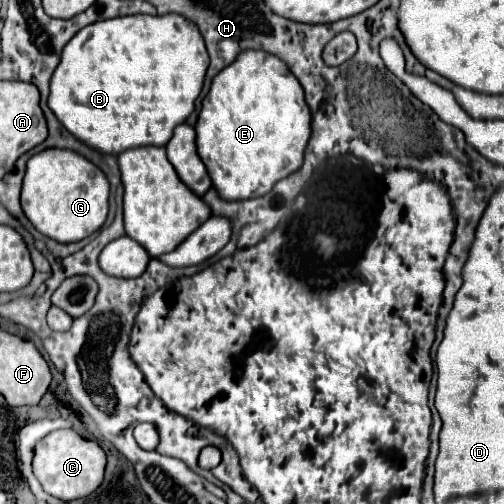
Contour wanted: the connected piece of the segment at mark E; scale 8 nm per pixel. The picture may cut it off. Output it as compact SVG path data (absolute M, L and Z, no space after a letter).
M242 50L236 60L216 76L210 92L202 100L202 110L196 122L198 154L208 168L214 188L224 200L264 196L278 180L294 174L304 162L304 150L310 134L312 112L308 110L298 78L278 56L264 50Z

